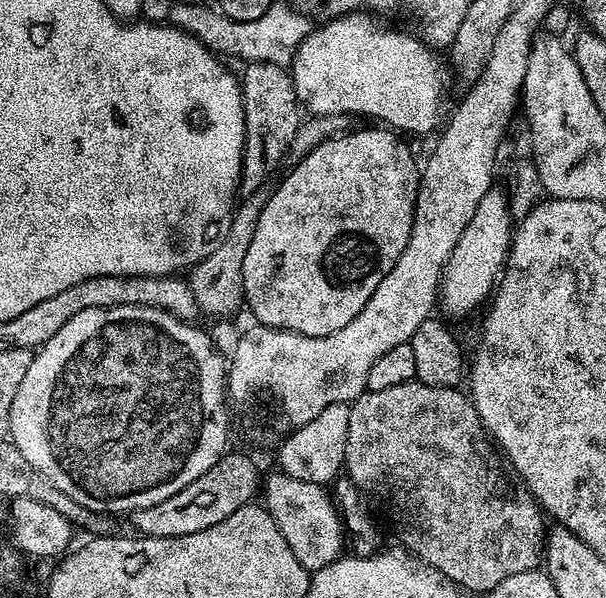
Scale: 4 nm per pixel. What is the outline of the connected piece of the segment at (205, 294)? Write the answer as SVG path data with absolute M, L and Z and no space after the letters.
M262 188L254 194L248 195L244 200L245 203L238 205L233 212L233 219L229 221L227 228L227 236L219 244L219 248L215 248L215 252L211 252L211 256L207 256L203 261L198 262L196 266L188 271L187 281L191 292L195 296L195 304L198 311L202 315L206 314L209 318L229 318L237 309L242 309L245 293L243 292L243 259L247 256L247 248L251 248L251 236L255 236L255 224L259 220L259 212L263 212L265 202L269 199L270 191Z

